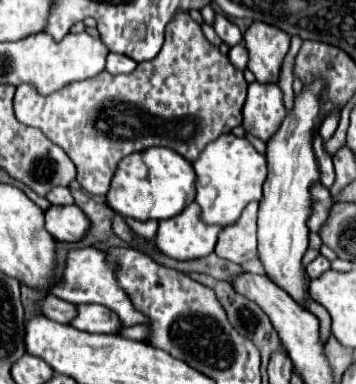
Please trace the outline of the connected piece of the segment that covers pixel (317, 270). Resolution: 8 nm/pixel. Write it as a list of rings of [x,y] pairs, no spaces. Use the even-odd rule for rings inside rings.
[[[318,254],[318,258],[306,266],[306,272],[308,272],[310,278],[318,278],[318,276],[322,276],[326,270],[330,270],[330,262],[328,262],[322,254]]]

